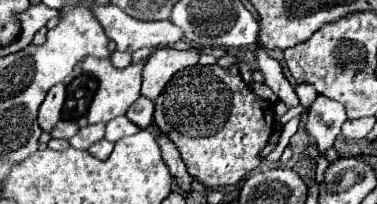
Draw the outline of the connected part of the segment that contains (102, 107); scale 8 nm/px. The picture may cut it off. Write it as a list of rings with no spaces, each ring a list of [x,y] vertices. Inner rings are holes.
[[[87,56],[83,58],[81,66],[85,74],[93,74],[101,82],[101,88],[97,90],[87,114],[89,124],[107,124],[111,118],[123,116],[129,110],[129,106],[139,98],[143,62],[117,70],[111,66],[109,58],[99,60]]]

